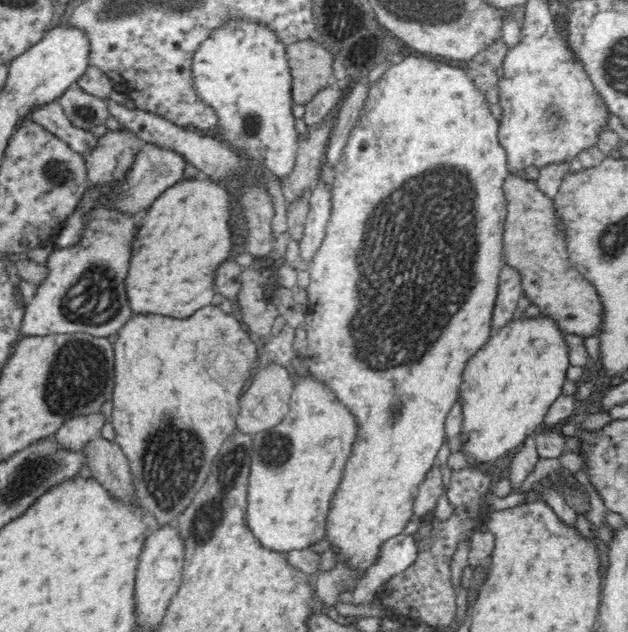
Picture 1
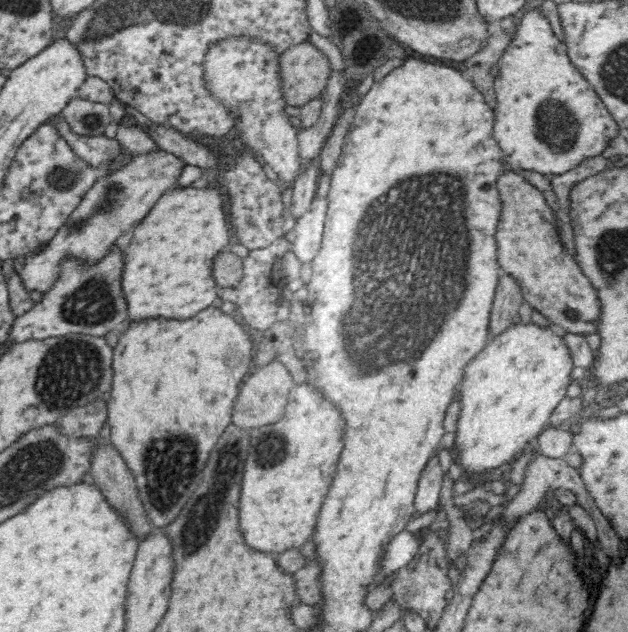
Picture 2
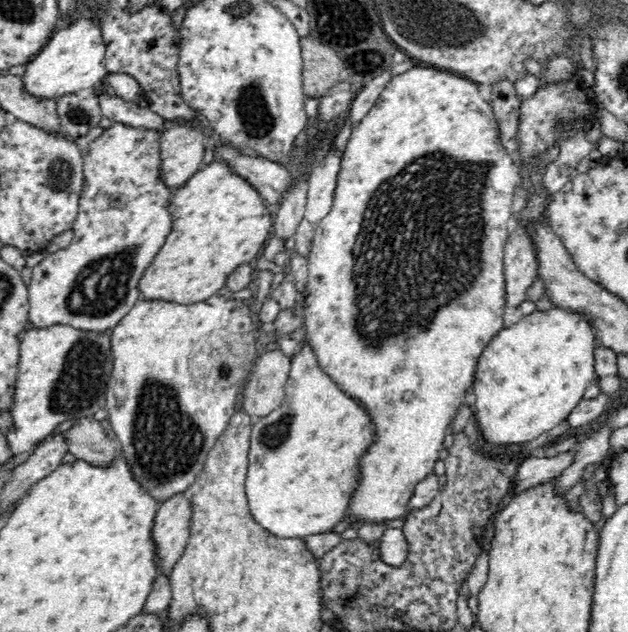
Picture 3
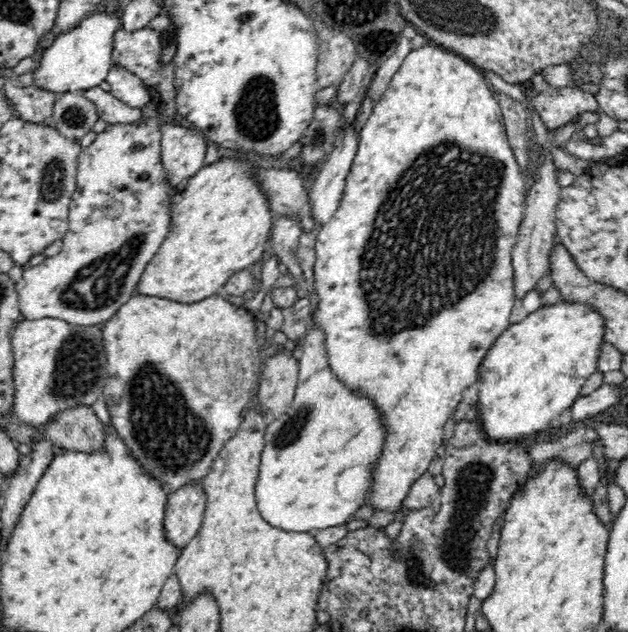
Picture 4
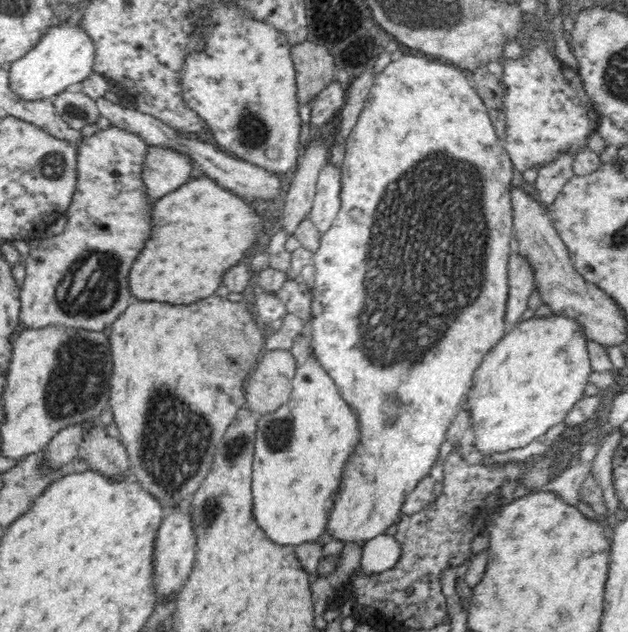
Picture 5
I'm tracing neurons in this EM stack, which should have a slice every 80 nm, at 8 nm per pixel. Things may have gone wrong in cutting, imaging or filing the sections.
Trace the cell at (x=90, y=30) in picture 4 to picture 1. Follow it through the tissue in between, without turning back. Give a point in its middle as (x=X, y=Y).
(x=41, y=76)

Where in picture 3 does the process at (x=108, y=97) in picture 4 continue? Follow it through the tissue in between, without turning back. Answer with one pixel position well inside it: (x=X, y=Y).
(x=119, y=111)

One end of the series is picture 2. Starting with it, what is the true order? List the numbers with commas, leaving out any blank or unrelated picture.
2, 1, 5, 3, 4

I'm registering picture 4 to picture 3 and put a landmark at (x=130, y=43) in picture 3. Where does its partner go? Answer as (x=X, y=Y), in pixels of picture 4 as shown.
(x=133, y=49)

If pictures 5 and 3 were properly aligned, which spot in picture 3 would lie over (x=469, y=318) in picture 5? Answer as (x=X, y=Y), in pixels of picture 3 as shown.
(x=460, y=309)

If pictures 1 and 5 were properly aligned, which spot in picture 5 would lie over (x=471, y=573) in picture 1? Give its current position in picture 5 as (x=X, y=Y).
(x=462, y=571)

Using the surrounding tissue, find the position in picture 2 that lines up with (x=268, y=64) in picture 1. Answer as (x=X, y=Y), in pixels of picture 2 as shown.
(x=269, y=65)

